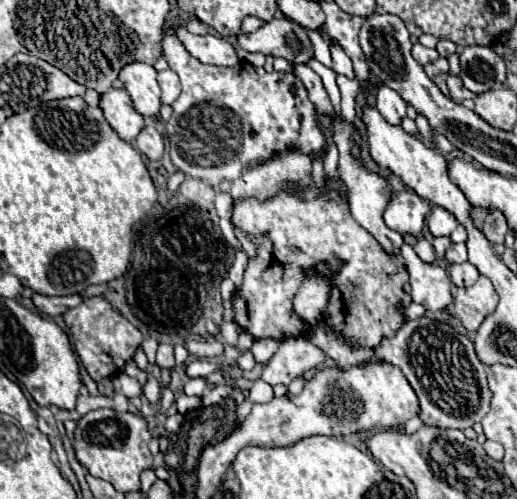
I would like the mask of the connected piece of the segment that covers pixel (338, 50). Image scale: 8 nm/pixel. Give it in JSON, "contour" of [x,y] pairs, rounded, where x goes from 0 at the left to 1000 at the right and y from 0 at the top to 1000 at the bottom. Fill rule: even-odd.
{"contour":[[[638,80],[634,92],[638,92],[638,108],[642,108],[642,140],[650,148],[665,148],[669,156],[685,156],[689,148],[685,148],[685,136],[681,136],[681,120],[662,100],[662,92],[650,80]]]}

